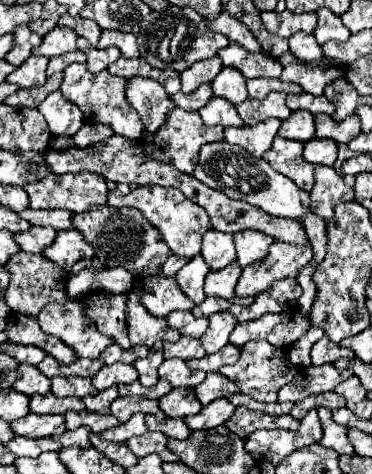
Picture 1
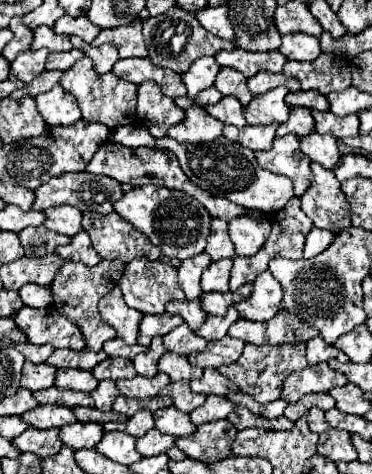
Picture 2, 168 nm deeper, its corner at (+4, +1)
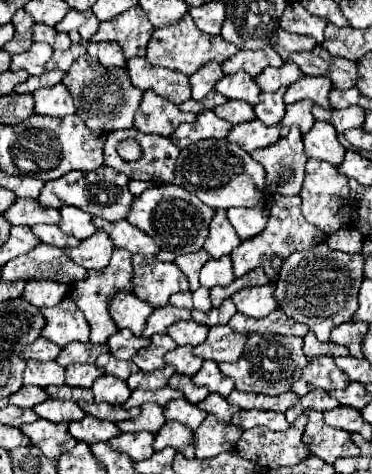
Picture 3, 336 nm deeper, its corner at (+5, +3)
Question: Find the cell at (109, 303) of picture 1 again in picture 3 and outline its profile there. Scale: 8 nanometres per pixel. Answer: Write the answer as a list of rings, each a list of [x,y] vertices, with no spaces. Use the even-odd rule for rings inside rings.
[[[120,293],[110,303],[110,315],[120,329],[130,329],[136,335],[142,335],[146,319],[154,311],[152,305],[140,301],[134,293]]]

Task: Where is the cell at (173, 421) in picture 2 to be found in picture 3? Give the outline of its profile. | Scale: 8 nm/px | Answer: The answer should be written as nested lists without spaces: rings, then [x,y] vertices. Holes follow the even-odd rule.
[[[176,399],[176,401],[170,401],[166,407],[166,419],[170,421],[180,421],[182,425],[190,427],[190,429],[198,429],[200,423],[204,421],[206,413],[202,409],[198,409],[198,405],[192,405],[188,403],[186,399]]]

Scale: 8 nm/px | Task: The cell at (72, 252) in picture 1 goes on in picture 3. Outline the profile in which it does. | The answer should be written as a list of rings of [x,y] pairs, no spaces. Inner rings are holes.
[[[96,231],[92,237],[84,239],[78,247],[66,249],[68,257],[84,269],[104,269],[112,257],[112,239],[104,231]]]

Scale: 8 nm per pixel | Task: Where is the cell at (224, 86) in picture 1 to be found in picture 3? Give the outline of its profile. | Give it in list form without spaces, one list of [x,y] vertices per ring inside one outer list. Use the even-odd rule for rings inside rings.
[[[248,73],[226,75],[216,83],[214,89],[220,95],[224,95],[226,99],[244,99],[250,105],[256,105],[258,95],[260,95],[260,87],[256,85],[256,81]]]

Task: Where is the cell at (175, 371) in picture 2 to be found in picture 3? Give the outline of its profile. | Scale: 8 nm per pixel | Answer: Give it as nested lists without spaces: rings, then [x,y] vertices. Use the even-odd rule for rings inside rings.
[[[186,345],[184,347],[176,347],[164,359],[166,359],[168,365],[174,365],[176,367],[176,373],[184,373],[188,377],[196,375],[200,371],[200,367],[202,367],[202,359],[192,353],[192,347],[190,345],[188,347]]]

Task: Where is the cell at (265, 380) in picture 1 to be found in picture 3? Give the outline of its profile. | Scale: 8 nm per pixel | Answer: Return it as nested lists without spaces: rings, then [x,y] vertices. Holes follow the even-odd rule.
[[[250,333],[244,345],[244,353],[236,363],[220,363],[220,371],[234,379],[238,391],[280,395],[290,391],[292,383],[300,379],[304,367],[308,365],[306,355],[302,353],[302,337],[284,337],[284,335],[260,335]]]

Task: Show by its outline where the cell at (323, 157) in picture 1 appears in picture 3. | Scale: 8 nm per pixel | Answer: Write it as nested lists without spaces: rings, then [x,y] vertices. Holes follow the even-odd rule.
[[[314,123],[314,127],[304,135],[306,155],[312,159],[324,159],[338,167],[344,159],[344,147],[338,141],[338,133],[332,123]]]

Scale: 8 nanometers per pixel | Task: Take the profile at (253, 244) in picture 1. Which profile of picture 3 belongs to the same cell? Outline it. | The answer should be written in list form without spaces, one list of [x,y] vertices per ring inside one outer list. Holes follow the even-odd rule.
[[[260,201],[260,205],[254,205],[252,209],[244,209],[244,207],[228,209],[228,221],[232,223],[232,227],[236,229],[242,241],[262,233],[268,223],[268,215],[270,215],[268,201]]]

